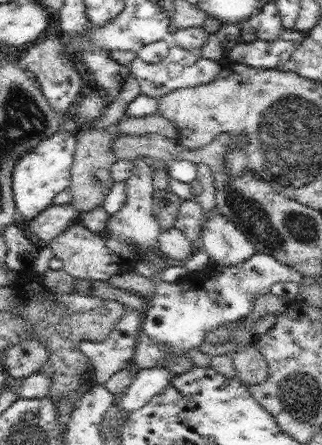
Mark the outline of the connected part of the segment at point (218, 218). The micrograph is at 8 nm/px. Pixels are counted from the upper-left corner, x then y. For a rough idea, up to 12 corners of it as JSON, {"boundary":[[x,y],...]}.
{"boundary":[[218,212],[208,215],[198,247],[219,265],[257,253]]}

